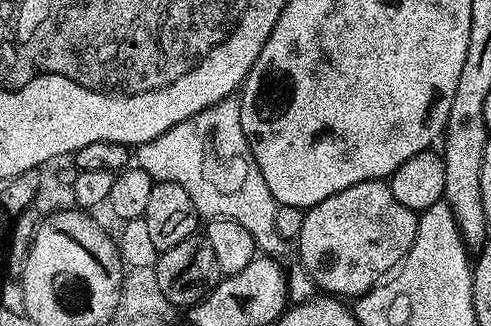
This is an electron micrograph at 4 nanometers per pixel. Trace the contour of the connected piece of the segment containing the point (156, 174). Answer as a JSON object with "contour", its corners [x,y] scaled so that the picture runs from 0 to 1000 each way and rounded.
{"contour":[[[479,298],[456,301],[444,319],[403,344],[387,368],[358,380],[330,417],[275,451],[273,497],[279,512],[295,521],[316,561],[371,564],[371,577],[387,589],[387,613],[395,613],[401,656],[432,669],[466,669],[483,687],[493,687],[493,699],[501,699],[501,712],[517,724],[523,758],[540,782],[570,785],[576,773],[582,733],[566,724],[566,699],[558,699],[566,623],[558,613],[558,601],[550,601],[550,577],[542,577],[542,552],[534,552],[534,528],[525,528],[525,503],[509,466],[509,442],[501,442],[501,417],[493,405],[489,316]]]}

